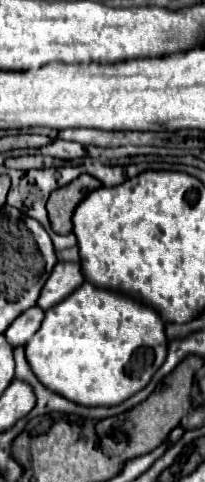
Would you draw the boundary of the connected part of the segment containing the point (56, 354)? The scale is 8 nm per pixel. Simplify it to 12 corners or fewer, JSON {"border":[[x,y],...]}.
{"border":[[84,282],[26,358],[46,388],[116,406],[166,360],[164,320]]}

